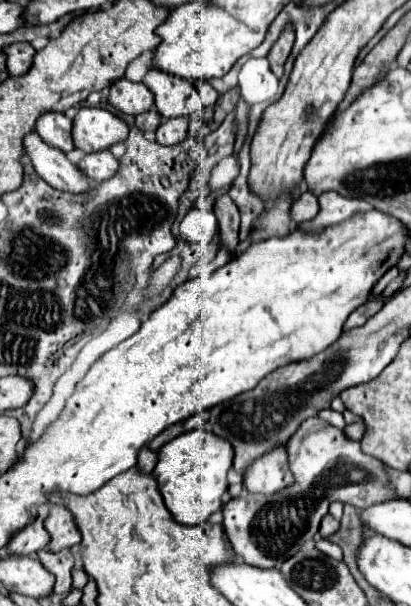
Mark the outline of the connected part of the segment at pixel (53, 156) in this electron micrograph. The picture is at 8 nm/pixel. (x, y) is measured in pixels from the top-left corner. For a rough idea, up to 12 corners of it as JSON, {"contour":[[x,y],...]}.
{"contour":[[36,132],[24,150],[52,188],[84,194],[90,178],[62,150],[44,144]]}

